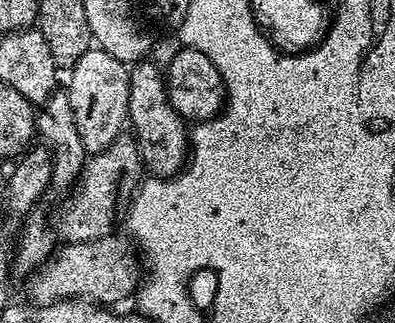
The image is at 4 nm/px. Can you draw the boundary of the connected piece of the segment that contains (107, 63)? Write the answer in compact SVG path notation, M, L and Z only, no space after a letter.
M92 46L69 70L71 76L65 85L69 98L69 106L73 106L73 122L77 126L77 134L81 134L81 146L89 154L105 150L118 136L124 135L125 125L128 123L127 111L129 110L129 78L131 77L128 65L122 64L113 54L105 54L98 46Z

